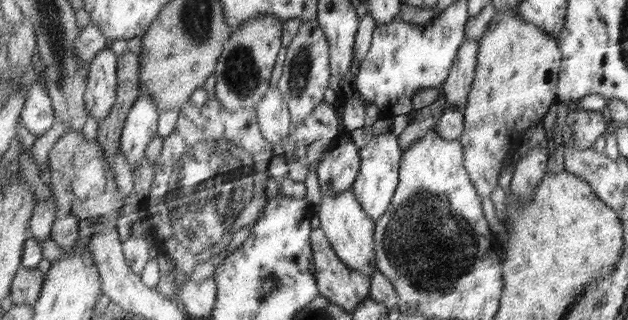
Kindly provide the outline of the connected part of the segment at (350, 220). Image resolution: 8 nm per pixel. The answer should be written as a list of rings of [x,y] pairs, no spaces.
[[[353,188],[344,193],[325,195],[319,213],[320,227],[325,230],[326,237],[333,245],[338,258],[354,271],[365,273],[371,277],[378,271],[377,253],[375,252],[375,221],[366,213],[364,205],[358,201]]]

